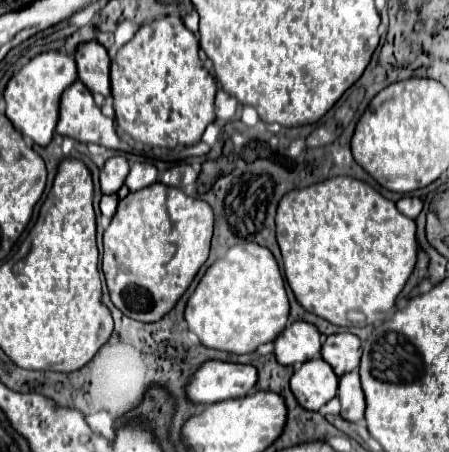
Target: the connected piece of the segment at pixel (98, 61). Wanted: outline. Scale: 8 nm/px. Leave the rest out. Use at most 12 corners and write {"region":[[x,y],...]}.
{"region":[[99,42],[77,48],[79,80],[111,94],[109,56]]}

